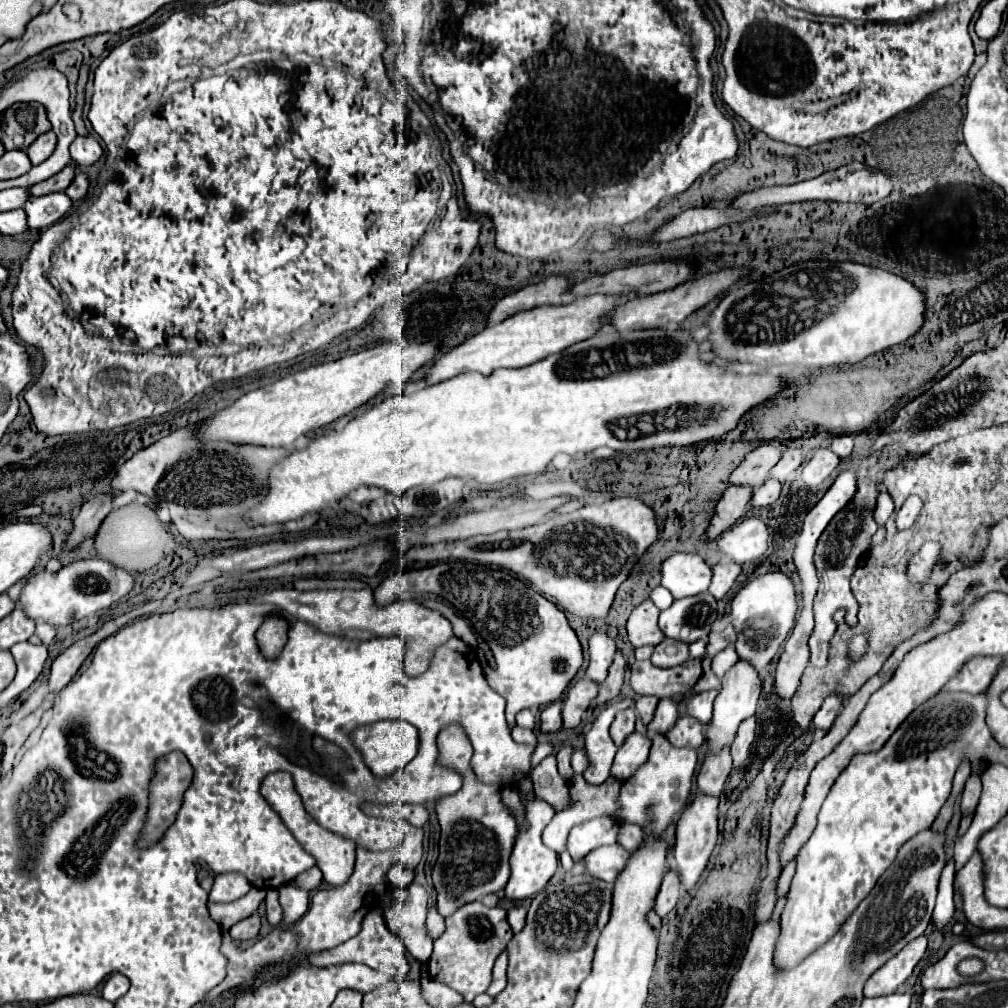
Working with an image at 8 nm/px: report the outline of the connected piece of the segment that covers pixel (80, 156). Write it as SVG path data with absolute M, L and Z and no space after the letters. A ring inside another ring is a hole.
M78 136L72 142L72 146L70 146L70 154L72 154L72 160L76 164L80 164L80 166L92 166L92 164L96 164L102 158L104 148L92 136Z

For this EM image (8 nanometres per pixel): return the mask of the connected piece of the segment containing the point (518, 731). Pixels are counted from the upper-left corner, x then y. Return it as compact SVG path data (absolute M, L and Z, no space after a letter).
M512 726L512 728L510 728L510 734L512 734L512 738L514 738L518 744L536 744L536 734L534 734L534 730L520 728L520 726Z

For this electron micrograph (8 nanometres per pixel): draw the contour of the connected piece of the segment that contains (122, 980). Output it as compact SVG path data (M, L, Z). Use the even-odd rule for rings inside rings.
M112 974L108 980L106 980L106 986L102 990L104 998L110 1000L110 1002L116 1002L120 996L124 996L130 988L130 980L122 974Z

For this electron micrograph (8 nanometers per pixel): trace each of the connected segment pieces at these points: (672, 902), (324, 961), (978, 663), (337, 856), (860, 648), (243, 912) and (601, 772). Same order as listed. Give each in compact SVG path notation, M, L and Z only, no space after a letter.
M670 868L664 876L664 882L662 882L658 898L656 898L656 906L654 906L656 914L668 914L676 906L676 902L680 898L680 892L682 892L680 876L676 876L676 870Z
M372 910L372 912L368 912L368 916L364 916L364 924L354 938L346 940L344 944L340 944L336 948L330 948L328 952L316 952L316 954L312 952L312 956L308 956L308 960L310 960L312 966L320 966L320 968L326 968L326 966L332 966L332 964L342 964L342 962L358 962L358 964L366 964L366 966L370 966L378 972L384 972L390 978L398 978L398 980L406 980L408 972L410 972L410 964L408 964L408 958L406 958L406 948L388 930L380 910Z
M976 656L976 660L968 660L968 664L964 664L964 668L960 668L960 672L944 686L944 690L964 690L970 694L978 694L984 692L992 678L996 676L1002 658L998 656Z
M286 772L270 774L262 782L262 796L280 814L280 818L290 828L290 832L296 836L296 840L318 860L318 868L322 870L324 880L330 886L340 886L340 884L344 884L344 880L348 880L348 876L352 876L352 868L354 868L354 860L356 860L356 846L354 846L354 842L346 840L342 836L336 836L332 832L326 832L320 824L316 824L308 816L308 812L302 806L300 796L294 790L294 782L292 782L290 774L286 774Z
M856 634L856 636L852 636L852 640L848 642L848 646L850 646L850 650L852 650L852 654L850 654L850 658L852 660L860 660L860 656L866 652L866 636L862 634Z
M252 888L246 896L234 902L208 902L208 912L214 922L218 922L224 930L230 930L236 922L252 916L258 910L264 896L266 896L266 890Z
M616 700L606 710L598 714L592 728L584 734L584 752L588 758L588 768L584 770L584 780L588 784L602 784L610 776L610 766L616 754L616 746L610 738L610 724L614 720L614 714L618 710L624 710L630 706L630 700Z

